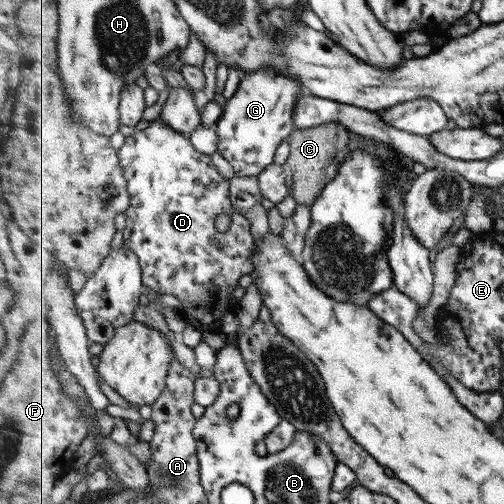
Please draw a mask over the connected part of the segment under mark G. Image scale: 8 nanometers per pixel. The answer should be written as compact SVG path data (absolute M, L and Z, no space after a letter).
M264 66L261 70L245 70L241 73L238 89L225 104L215 124L219 137L218 150L231 164L236 175L259 177L273 164L275 150L281 146L283 140L289 140L296 128L294 123L296 100L305 93L307 91L297 81L281 75L278 70L268 66Z

